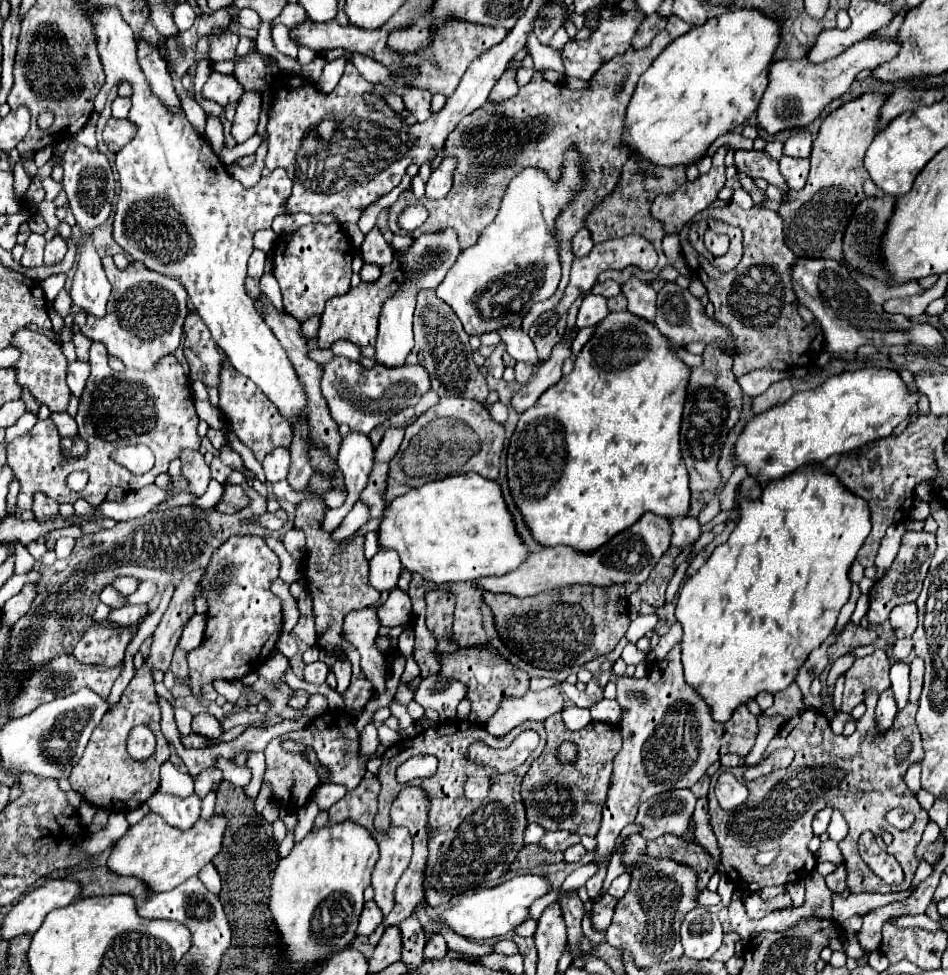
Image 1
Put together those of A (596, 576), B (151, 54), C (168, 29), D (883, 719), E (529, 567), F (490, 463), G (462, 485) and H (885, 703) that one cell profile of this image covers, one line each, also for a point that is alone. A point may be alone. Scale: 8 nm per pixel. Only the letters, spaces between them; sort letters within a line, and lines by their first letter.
A E
B
C
D H
F
G

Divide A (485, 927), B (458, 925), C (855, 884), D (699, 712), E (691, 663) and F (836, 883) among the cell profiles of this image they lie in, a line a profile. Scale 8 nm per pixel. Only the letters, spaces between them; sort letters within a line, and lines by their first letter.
A B
C
D
E
F

